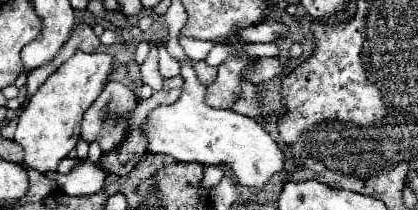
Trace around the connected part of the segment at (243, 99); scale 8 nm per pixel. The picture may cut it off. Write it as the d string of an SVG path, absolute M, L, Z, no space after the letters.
M244 82L242 84L242 96L234 104L234 110L240 112L240 114L244 114L244 116L248 116L248 118L260 120L260 114L262 114L260 106L262 106L262 98L256 92L256 86L252 82Z

